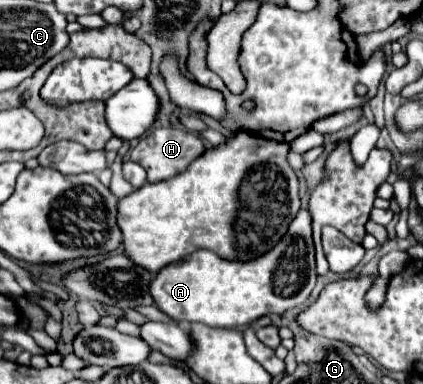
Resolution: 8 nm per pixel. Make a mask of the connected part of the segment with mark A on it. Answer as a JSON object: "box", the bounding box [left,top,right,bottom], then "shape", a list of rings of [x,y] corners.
{"box":[149,209,317,327],"shape":[[[301,209],[293,219],[293,223],[289,225],[289,231],[285,233],[285,237],[279,241],[279,245],[275,245],[259,259],[245,261],[245,263],[227,261],[217,257],[213,251],[201,249],[161,269],[153,277],[153,285],[149,285],[149,293],[155,305],[177,323],[203,323],[209,327],[245,327],[263,315],[283,313],[287,309],[293,309],[305,303],[315,287],[315,279],[317,279],[317,273],[315,273],[315,249],[311,239],[311,217],[307,209]]]}

